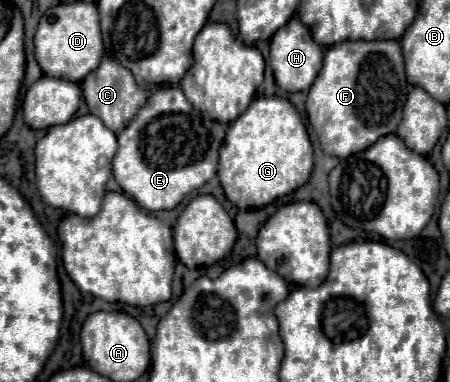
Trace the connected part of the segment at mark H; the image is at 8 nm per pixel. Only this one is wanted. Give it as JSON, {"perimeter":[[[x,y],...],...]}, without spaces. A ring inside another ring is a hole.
{"perimeter":[[[293,17],[289,19],[287,25],[283,25],[273,37],[271,37],[271,69],[275,75],[275,81],[281,89],[285,91],[307,91],[317,73],[321,71],[323,65],[323,47],[317,45],[313,41],[313,37],[309,37],[309,29],[305,29],[305,25]]]}

